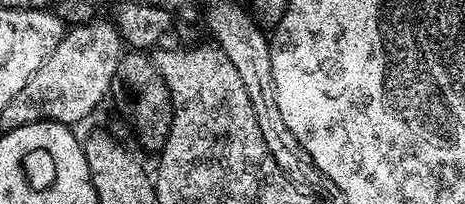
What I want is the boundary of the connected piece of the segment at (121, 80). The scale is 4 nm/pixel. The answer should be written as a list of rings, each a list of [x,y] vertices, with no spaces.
[[[127,51],[119,58],[117,71],[113,71],[113,83],[109,94],[110,104],[115,104],[115,109],[131,124],[139,145],[145,152],[157,155],[165,147],[169,139],[169,131],[173,123],[173,99],[169,95],[169,87],[165,79],[161,79],[161,71],[157,71],[154,60],[143,51]]]

